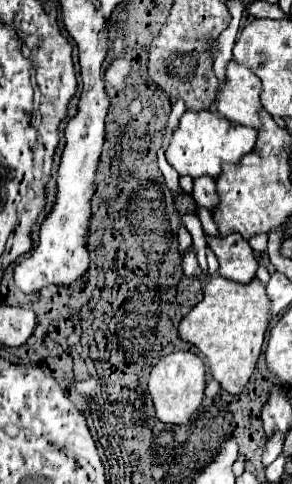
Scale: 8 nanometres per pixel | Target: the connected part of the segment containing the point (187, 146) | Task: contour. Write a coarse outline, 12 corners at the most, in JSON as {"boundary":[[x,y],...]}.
{"boundary":[[185,112],[165,156],[181,176],[219,178],[257,132]]}

